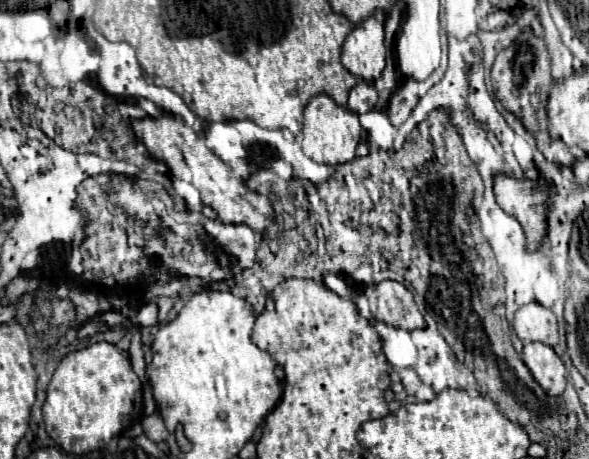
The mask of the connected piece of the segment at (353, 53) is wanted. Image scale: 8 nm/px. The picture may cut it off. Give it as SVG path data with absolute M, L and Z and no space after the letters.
M368 16L346 36L342 64L356 76L374 82L384 70L384 24Z

